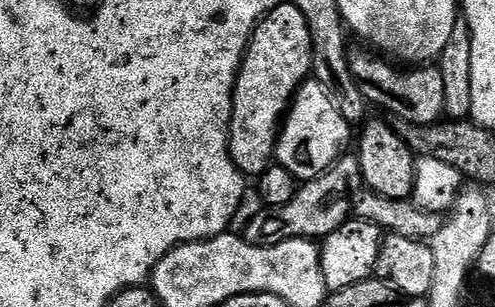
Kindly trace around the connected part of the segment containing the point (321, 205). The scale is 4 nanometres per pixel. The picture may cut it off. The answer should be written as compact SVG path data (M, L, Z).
M342 156L334 162L333 167L326 174L308 179L298 189L295 200L282 206L262 208L259 216L255 216L251 224L247 224L243 237L246 242L255 244L259 248L271 248L275 244L300 238L324 240L328 234L335 232L343 223L349 221L364 186L359 160L355 156L349 158Z

